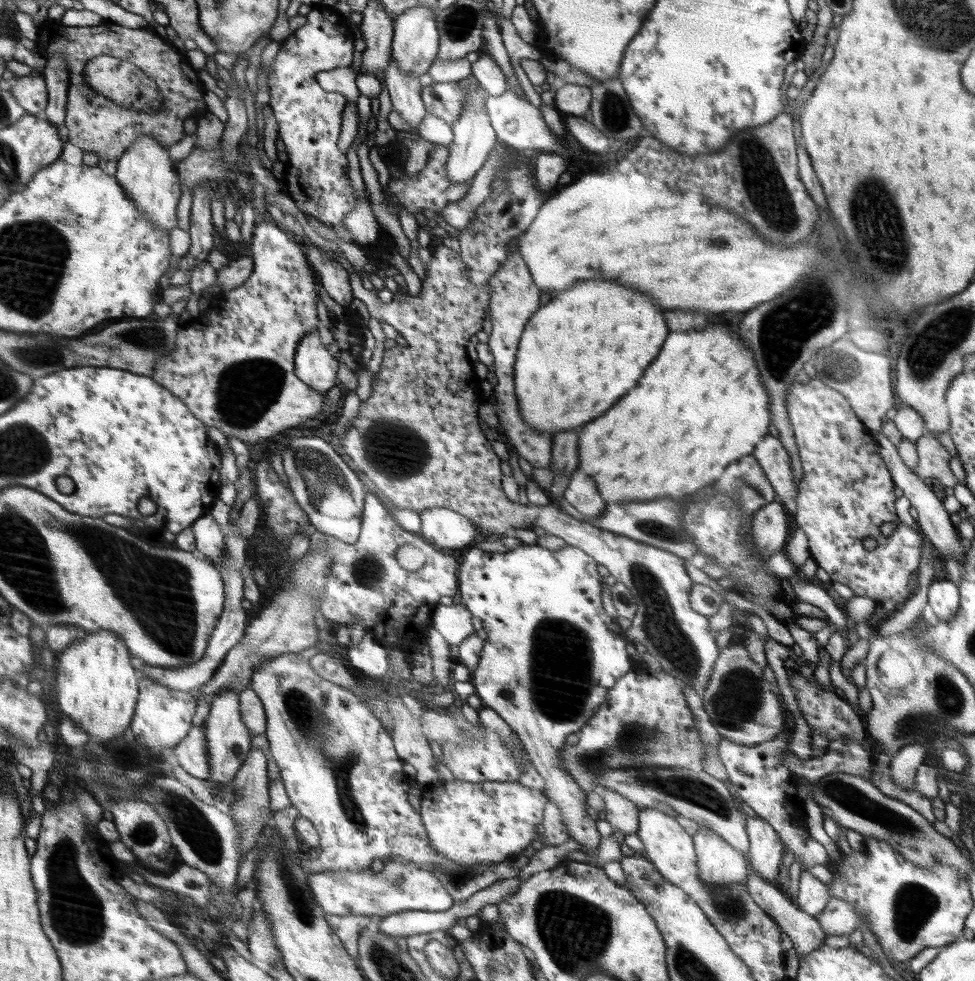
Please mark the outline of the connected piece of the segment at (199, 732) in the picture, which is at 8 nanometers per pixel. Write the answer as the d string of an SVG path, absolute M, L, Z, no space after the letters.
M205 725L194 726L187 736L173 748L178 764L194 777L210 777L210 750L207 750Z

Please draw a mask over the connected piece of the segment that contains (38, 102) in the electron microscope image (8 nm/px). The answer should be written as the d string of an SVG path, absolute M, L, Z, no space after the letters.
M42 75L22 76L16 79L16 85L11 89L16 103L30 115L38 115L38 112L46 110L49 94L46 94L46 84Z

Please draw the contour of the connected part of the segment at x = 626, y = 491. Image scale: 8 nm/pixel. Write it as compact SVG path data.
M720 324L708 326L702 332L674 332L672 338L668 338L668 346L664 346L664 354L656 358L656 366L652 366L652 370L648 370L648 374L640 378L640 388L650 390L632 390L632 394L628 394L628 398L624 398L620 406L612 406L612 410L608 410L604 418L598 418L596 422L584 426L578 438L577 470L594 478L605 504L672 498L688 507L692 498L680 498L686 496L686 484L688 494L692 496L700 494L702 490L722 494L713 489L722 477L724 468L734 460L738 461L740 457L754 452L759 442L767 436L770 426L768 396L764 384L760 382L754 354L750 350L738 350L736 344L738 336L730 328Z

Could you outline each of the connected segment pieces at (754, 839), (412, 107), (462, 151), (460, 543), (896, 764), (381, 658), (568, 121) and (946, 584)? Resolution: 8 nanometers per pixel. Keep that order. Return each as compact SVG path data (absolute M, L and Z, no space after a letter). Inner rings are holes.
M748 816L745 824L749 837L747 857L752 863L753 872L766 881L777 878L786 851L785 844L764 818Z
M393 56L383 76L392 99L392 109L412 126L416 131L414 133L418 133L420 123L427 114L421 98L424 84L420 83L418 76L402 73Z
M464 89L464 108L460 113L460 119L456 118L456 123L451 126L454 139L449 147L450 156L447 158L446 164L447 177L451 179L452 184L455 182L468 183L481 169L496 145L497 135L485 106L487 98L488 94L482 89Z
M427 508L419 513L424 539L439 550L467 548L478 533L476 525L464 515L449 508Z
M912 743L896 752L890 763L892 782L903 789L913 790L914 777L928 758L926 750L926 746Z
M366 633L360 643L348 647L347 659L366 676L385 678L389 674L388 652L372 634Z
M567 115L563 122L564 128L568 128L568 132L591 152L604 153L608 152L611 147L612 140L600 133L590 119L584 116Z
M950 579L941 582L933 581L928 588L928 601L932 607L932 612L942 622L954 618L959 607L959 590L958 586Z

